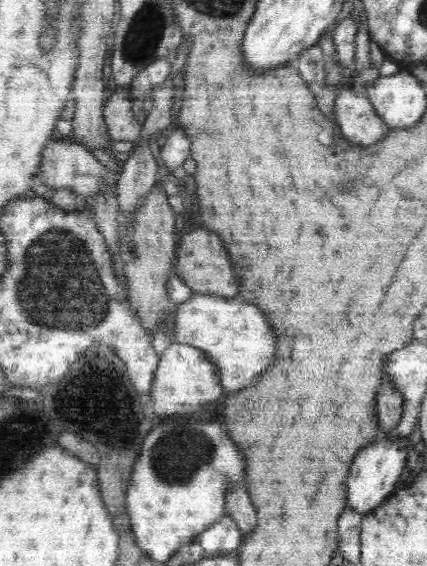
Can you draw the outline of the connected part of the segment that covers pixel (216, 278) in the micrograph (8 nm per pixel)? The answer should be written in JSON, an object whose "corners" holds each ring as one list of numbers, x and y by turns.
{"corners":[[200,228,184,233,178,242,175,258,174,270,176,274,190,286,194,294,213,295,222,298,238,295,240,285,234,279,230,255,224,249,224,245,216,233]]}

